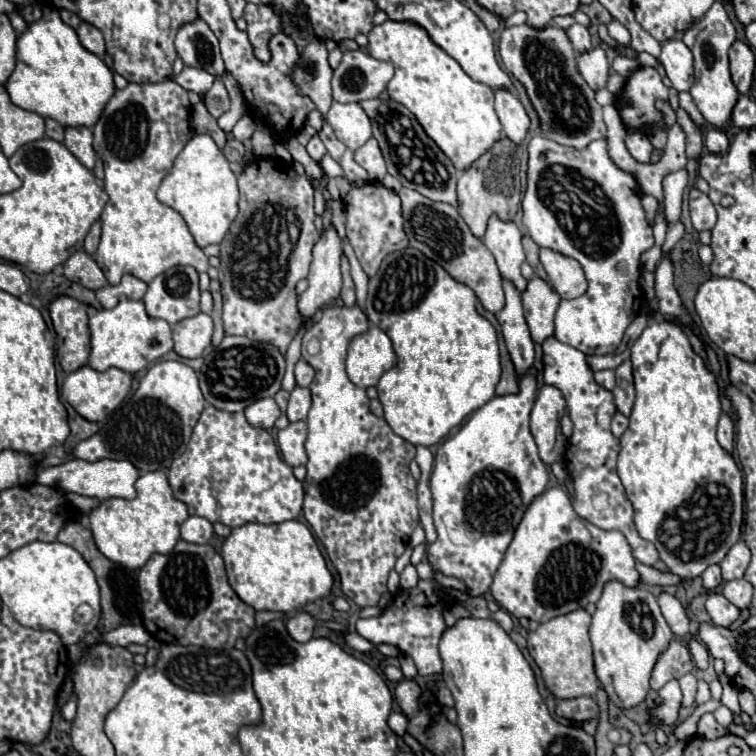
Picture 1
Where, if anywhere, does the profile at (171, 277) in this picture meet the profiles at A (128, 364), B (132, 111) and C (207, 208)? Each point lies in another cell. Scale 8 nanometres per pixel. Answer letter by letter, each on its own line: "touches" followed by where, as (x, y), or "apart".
A: touches (154, 316)
B: touches (174, 266)
C: apart

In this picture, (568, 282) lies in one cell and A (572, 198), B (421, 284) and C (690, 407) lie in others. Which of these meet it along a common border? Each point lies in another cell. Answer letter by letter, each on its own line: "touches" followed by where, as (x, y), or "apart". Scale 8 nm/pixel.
A: touches (577, 262)
B: apart
C: apart

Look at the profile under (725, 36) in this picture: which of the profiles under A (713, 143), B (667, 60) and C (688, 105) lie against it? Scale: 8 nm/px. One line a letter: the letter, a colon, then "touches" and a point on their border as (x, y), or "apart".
A: touches (715, 126)
B: touches (692, 60)
C: touches (697, 107)

